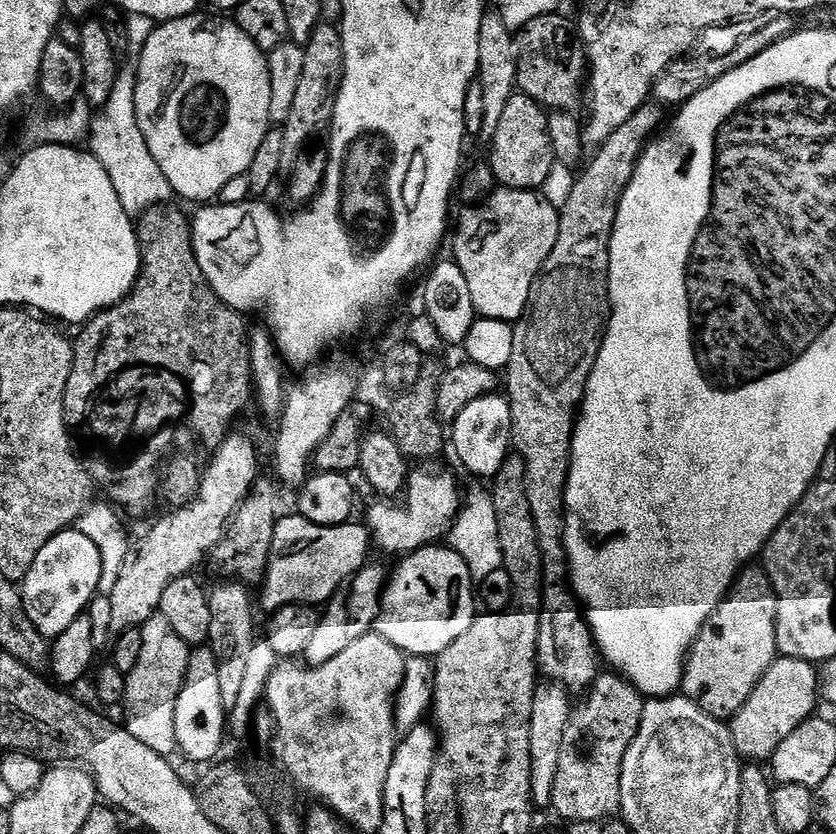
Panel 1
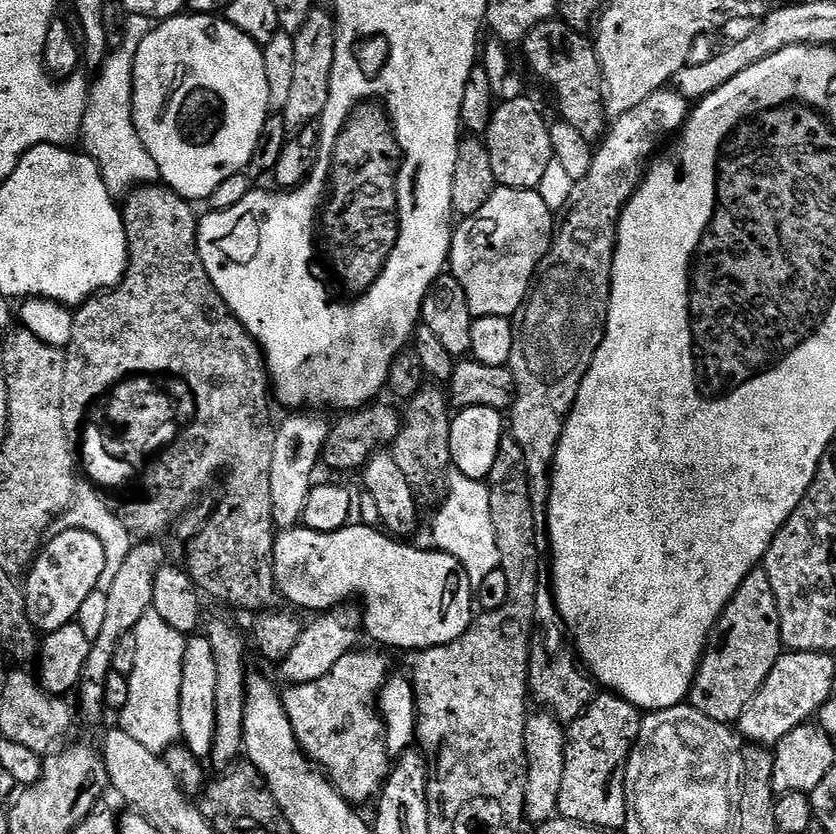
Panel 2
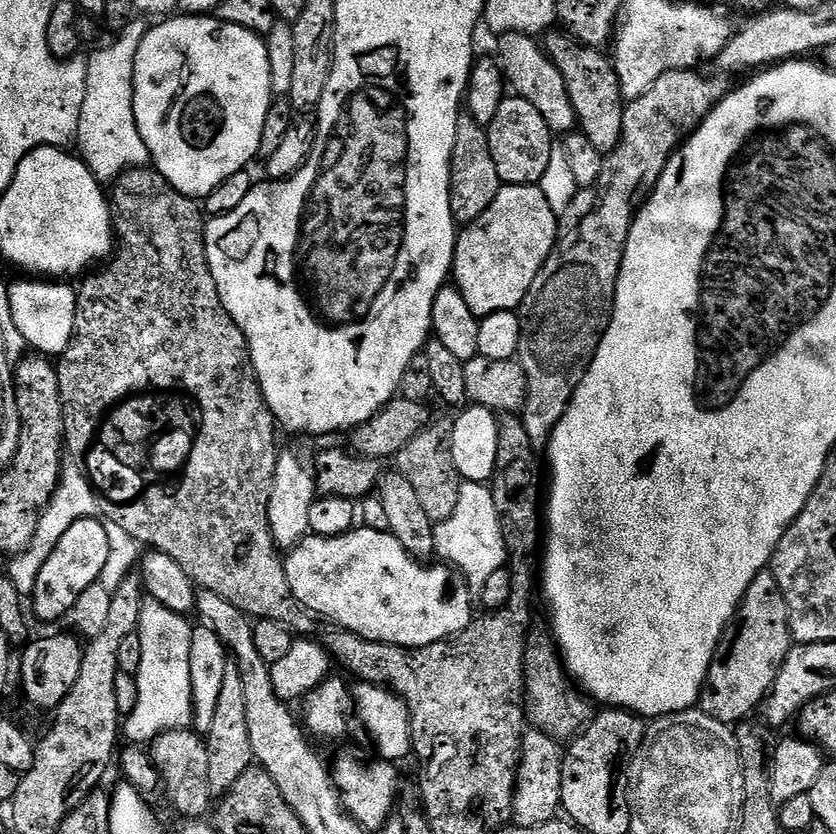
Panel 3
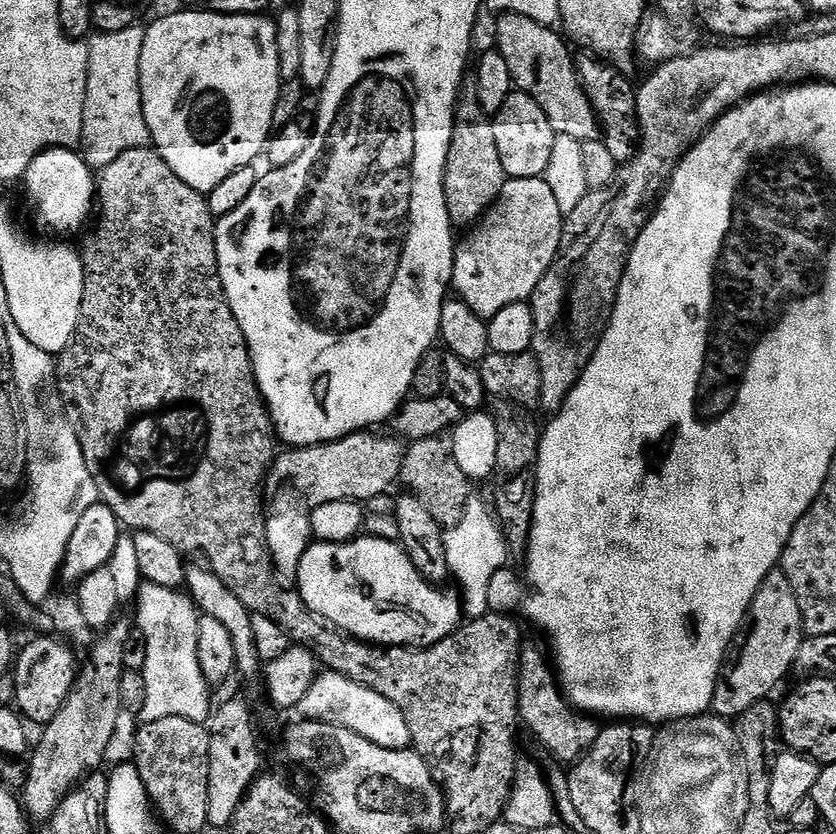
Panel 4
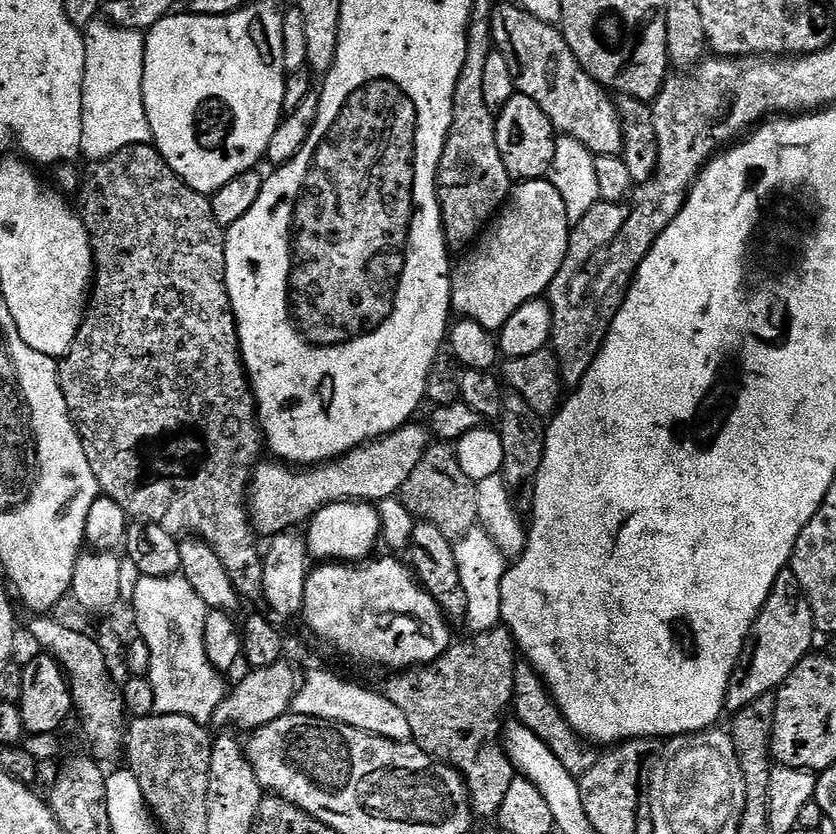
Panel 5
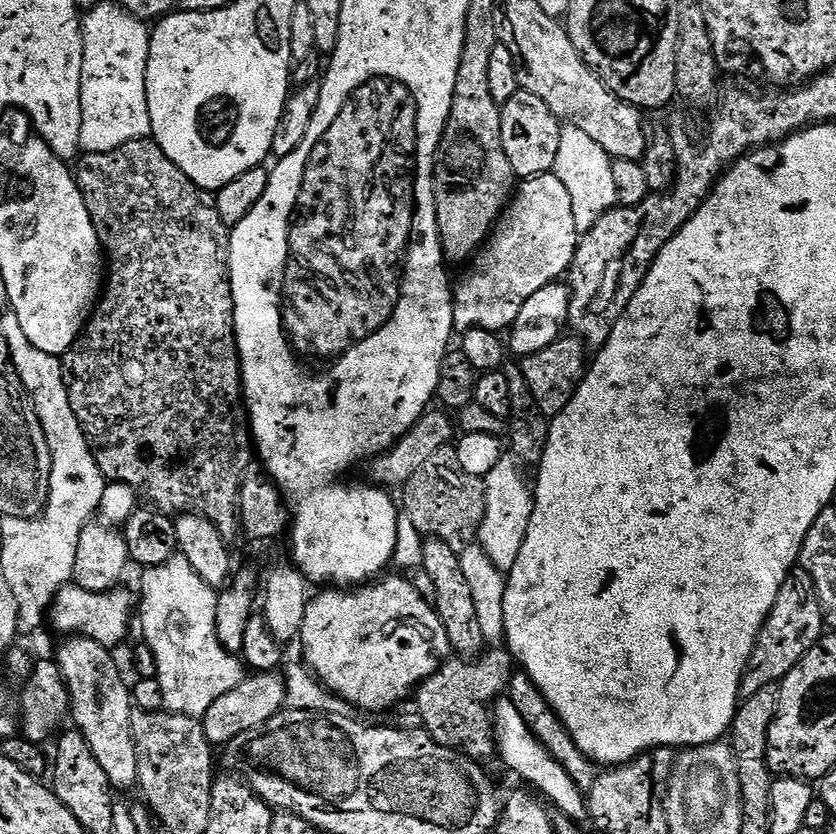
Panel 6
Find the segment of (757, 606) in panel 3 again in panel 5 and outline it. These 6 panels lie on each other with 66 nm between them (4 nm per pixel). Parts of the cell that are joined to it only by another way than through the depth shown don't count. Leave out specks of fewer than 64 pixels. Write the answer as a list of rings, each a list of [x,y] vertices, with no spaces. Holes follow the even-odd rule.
[[[791,570],[778,574],[758,618],[748,632],[743,657],[728,683],[724,707],[729,713],[741,712],[754,698],[775,693],[785,678],[813,651],[812,635],[818,629],[812,617],[812,604],[800,589],[800,583]]]

